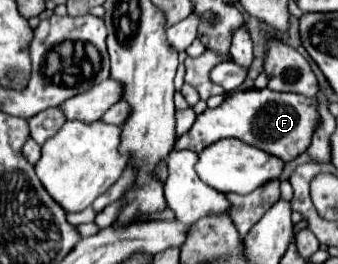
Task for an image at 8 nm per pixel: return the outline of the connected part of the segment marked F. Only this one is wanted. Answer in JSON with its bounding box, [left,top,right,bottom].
[175,88,317,162]

